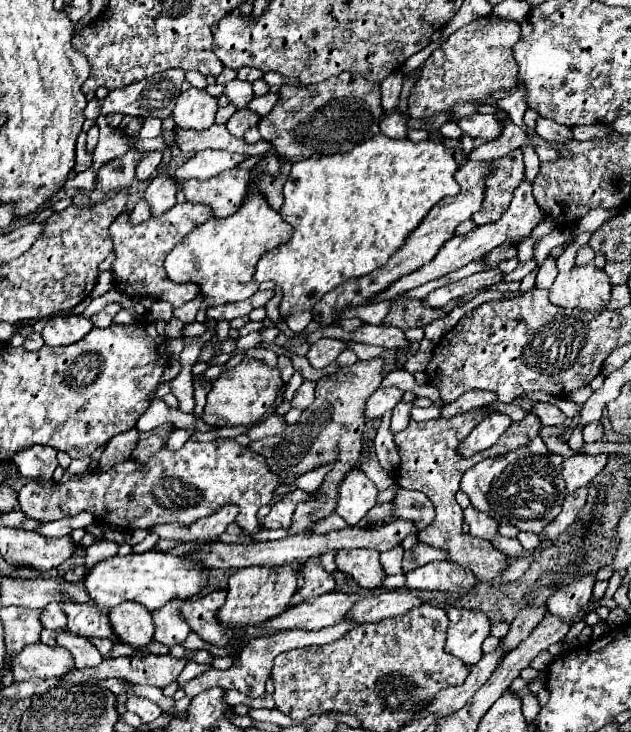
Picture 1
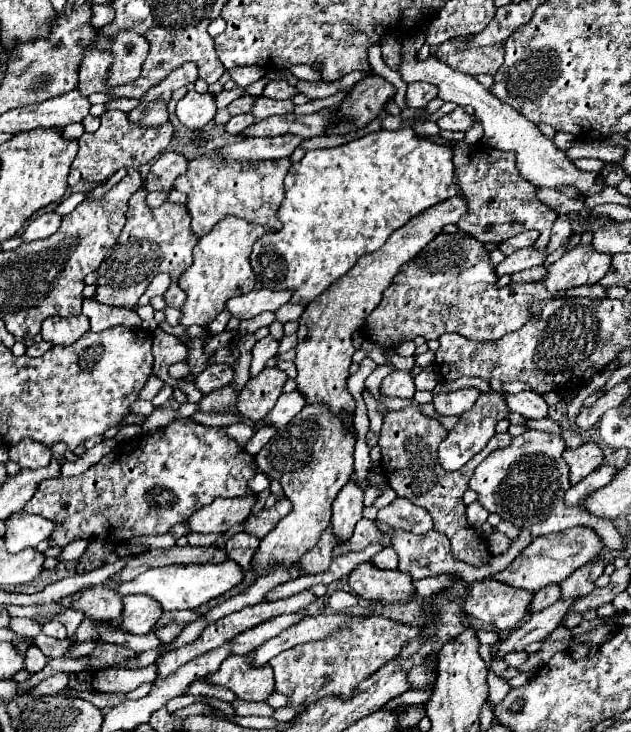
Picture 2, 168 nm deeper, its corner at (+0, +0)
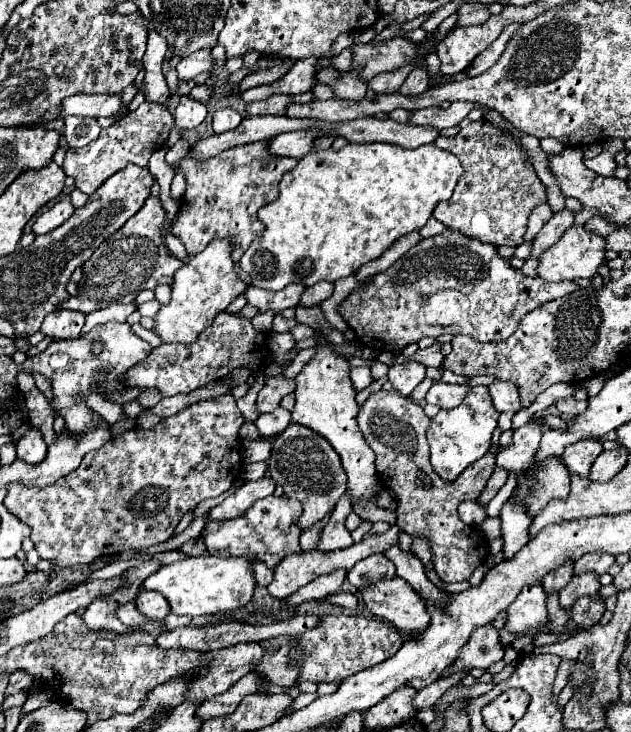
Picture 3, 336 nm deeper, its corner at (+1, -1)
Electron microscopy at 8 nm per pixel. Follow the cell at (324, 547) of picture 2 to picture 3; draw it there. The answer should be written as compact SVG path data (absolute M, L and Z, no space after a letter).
M329 517L321 519L317 525L305 529L305 531L301 533L301 547L303 547L303 551L315 551L315 549L317 549L317 543L319 543L319 537L321 537L321 529L325 527L327 519L329 519Z

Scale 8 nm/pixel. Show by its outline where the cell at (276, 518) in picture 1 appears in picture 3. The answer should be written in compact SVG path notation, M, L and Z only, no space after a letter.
M265 497L253 503L245 515L239 515L237 519L227 519L227 521L207 521L201 537L205 541L205 549L209 555L217 557L245 557L249 561L263 561L267 567L275 569L285 555L301 553L299 547L299 533L301 529L297 527L297 519L301 517L301 503L297 499L289 497Z

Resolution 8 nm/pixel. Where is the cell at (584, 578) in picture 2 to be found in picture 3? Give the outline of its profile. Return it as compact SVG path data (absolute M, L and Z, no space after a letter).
M589 553L583 555L581 559L575 561L575 575L595 571L595 573L605 573L611 565L615 563L615 555L601 555L601 553Z

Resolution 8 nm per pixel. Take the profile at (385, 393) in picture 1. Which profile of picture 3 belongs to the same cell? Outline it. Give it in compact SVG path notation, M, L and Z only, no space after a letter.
M405 361L401 365L393 365L389 369L389 381L391 385L405 397L411 395L411 391L425 379L425 367L417 361Z

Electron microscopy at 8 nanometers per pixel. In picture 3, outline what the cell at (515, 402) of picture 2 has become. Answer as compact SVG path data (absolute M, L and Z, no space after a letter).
M495 381L489 385L489 395L493 399L493 405L499 413L503 411L513 411L517 413L521 407L517 387L511 381Z

